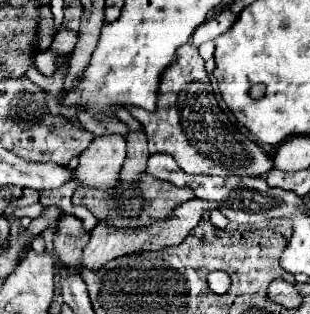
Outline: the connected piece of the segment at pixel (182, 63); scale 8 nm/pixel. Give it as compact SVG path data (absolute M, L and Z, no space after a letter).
M185 44L177 50L177 62L169 66L161 80L159 102L155 112L131 108L131 116L145 128L149 152L171 154L175 162L187 174L201 176L265 176L273 168L273 160L253 140L237 134L235 124L219 110L211 82L205 72L205 62L193 44Z

